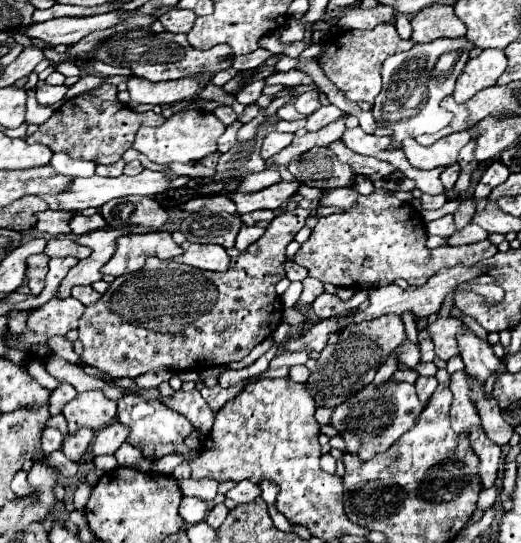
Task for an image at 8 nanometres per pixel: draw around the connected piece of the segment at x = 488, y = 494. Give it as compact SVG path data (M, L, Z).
M494 485L491 488L481 490L479 493L479 500L477 502L477 509L487 511L494 503L497 496L497 488Z

